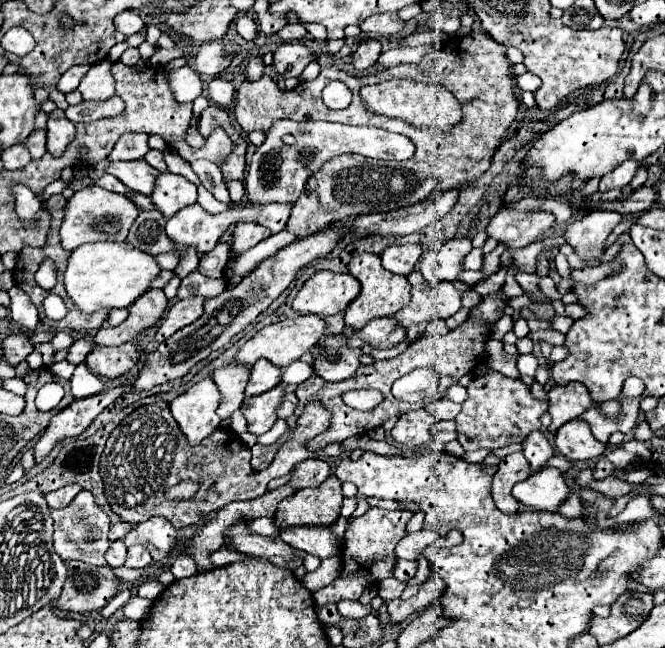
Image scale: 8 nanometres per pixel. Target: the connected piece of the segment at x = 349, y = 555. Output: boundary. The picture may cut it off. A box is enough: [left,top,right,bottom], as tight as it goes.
[313,507,411,606]

